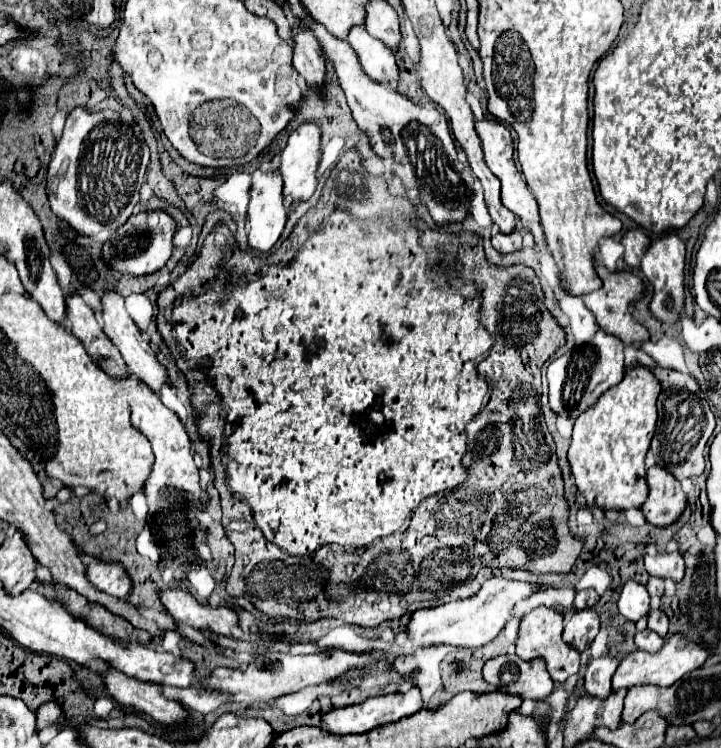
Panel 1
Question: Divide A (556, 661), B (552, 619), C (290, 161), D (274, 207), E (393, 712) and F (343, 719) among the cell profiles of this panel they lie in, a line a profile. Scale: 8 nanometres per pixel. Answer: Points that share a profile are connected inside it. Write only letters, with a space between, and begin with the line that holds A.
A B
C
D
E F

